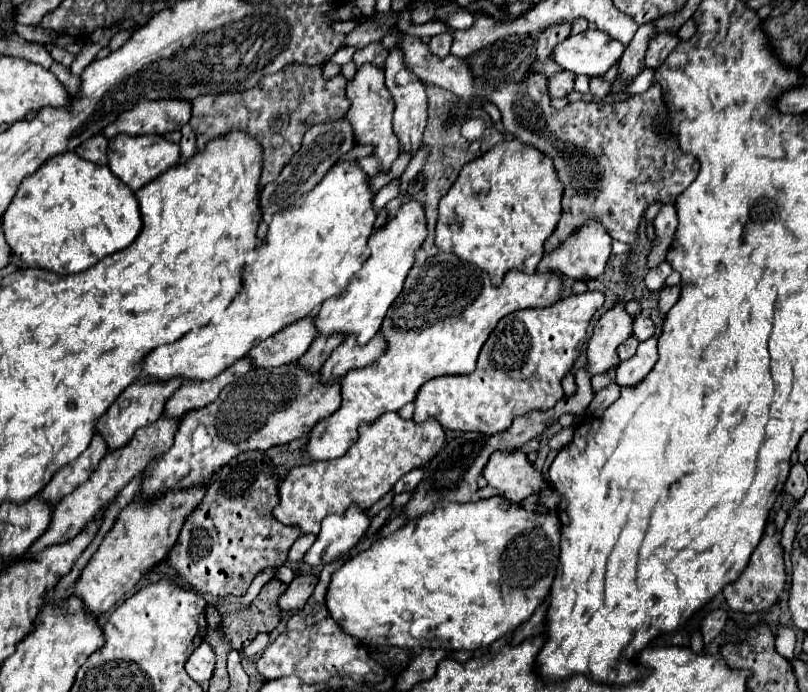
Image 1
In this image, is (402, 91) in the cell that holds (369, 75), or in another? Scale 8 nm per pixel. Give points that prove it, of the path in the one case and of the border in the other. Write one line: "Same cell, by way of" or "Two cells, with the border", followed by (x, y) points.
Two cells, with the border (384, 68), (385, 87), (395, 102), (393, 129), (396, 133), (396, 138), (399, 138), (401, 150)

